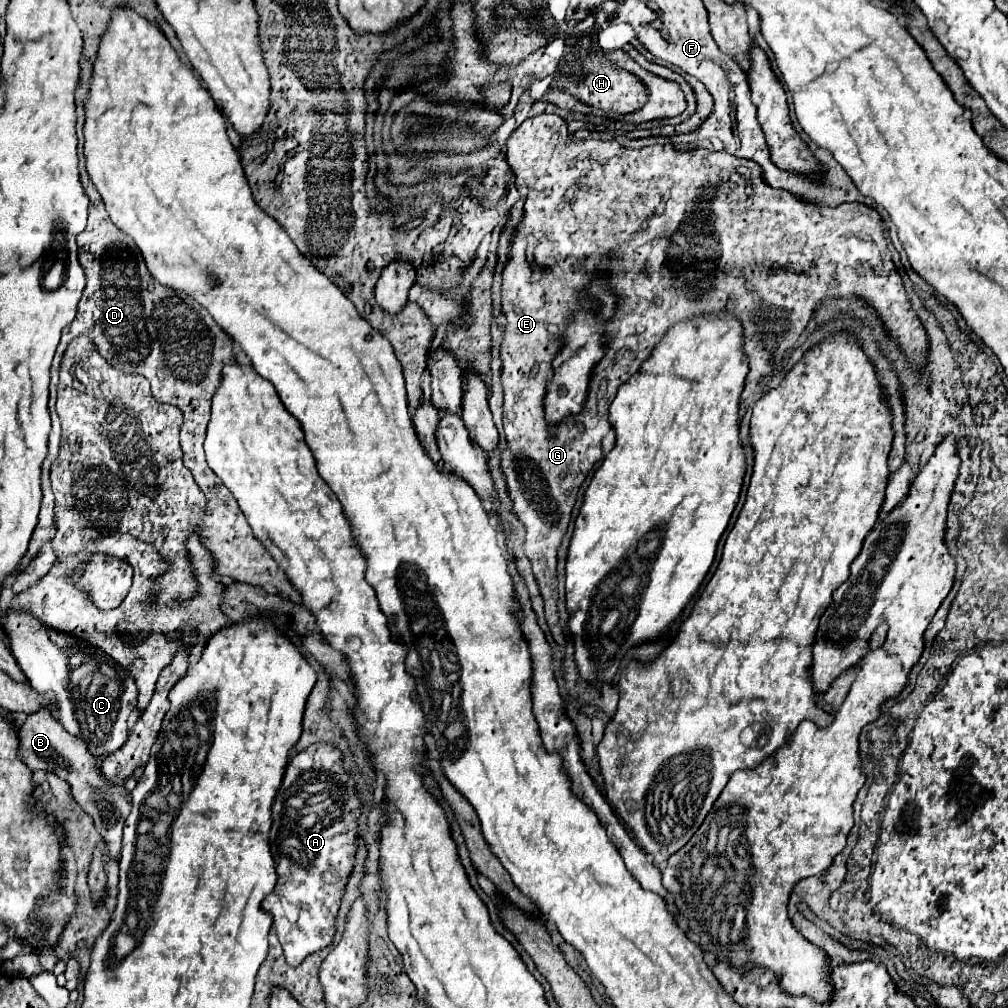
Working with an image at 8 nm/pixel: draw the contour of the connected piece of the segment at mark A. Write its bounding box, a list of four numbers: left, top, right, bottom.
[264,743,360,965]

